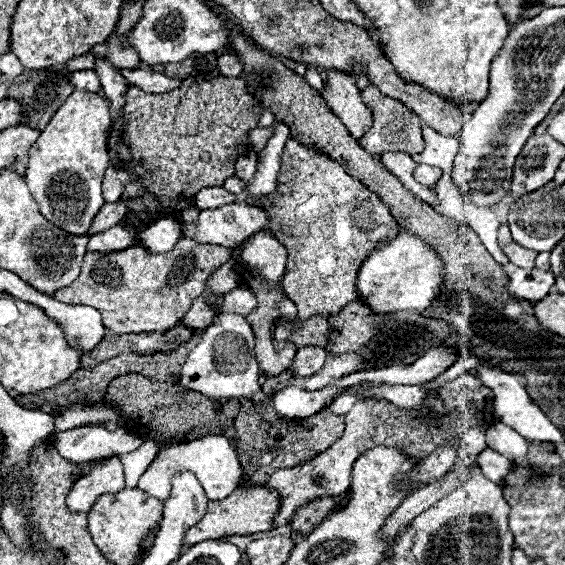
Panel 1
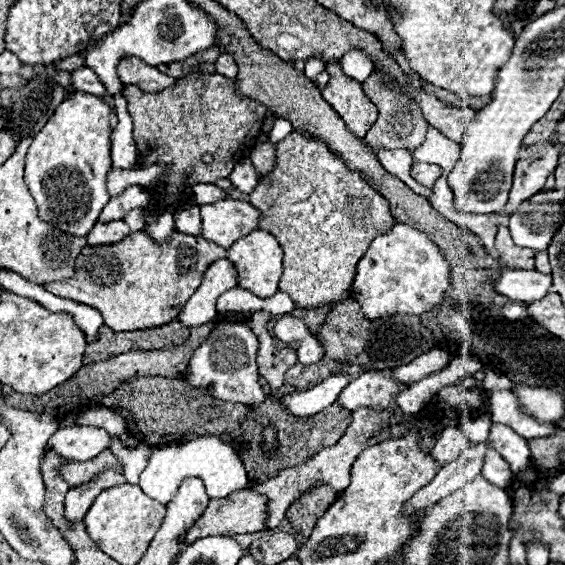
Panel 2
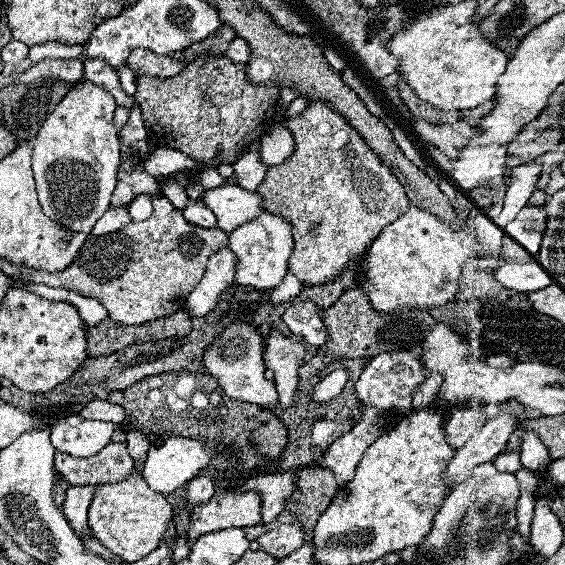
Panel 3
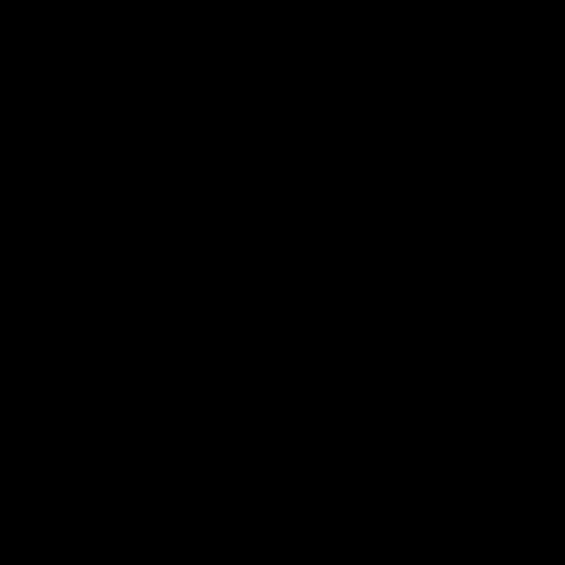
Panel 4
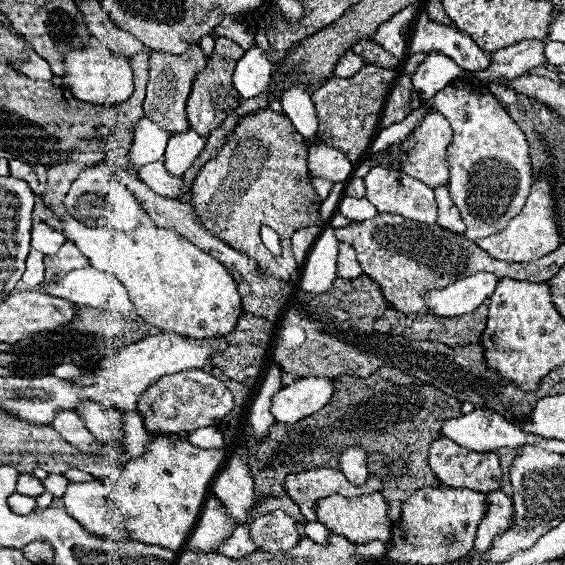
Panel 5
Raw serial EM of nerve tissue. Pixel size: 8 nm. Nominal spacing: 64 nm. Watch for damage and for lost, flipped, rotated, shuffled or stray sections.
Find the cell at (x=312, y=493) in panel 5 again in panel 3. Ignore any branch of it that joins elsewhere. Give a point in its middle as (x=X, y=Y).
(x=275, y=489)

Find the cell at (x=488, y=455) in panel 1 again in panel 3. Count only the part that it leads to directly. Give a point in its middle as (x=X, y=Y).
(x=509, y=462)

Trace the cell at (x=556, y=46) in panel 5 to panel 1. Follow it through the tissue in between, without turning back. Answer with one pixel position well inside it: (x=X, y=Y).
(x=10, y=65)

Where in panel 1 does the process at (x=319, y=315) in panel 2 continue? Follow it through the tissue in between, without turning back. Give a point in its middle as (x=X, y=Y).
(x=316, y=332)

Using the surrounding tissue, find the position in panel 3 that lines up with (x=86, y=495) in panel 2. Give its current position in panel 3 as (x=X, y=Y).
(x=90, y=491)

